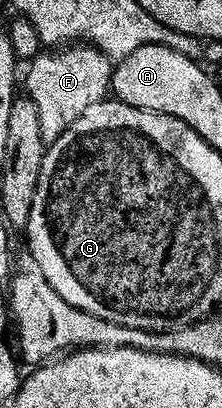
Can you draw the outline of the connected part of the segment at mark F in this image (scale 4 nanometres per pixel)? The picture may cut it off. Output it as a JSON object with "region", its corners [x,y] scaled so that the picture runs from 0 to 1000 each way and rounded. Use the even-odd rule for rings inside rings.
{"region":[[[338,110],[203,132],[221,135],[144,159],[113,223],[171,262],[189,343],[225,360],[356,287],[477,245],[514,167],[486,137],[401,110]]]}

